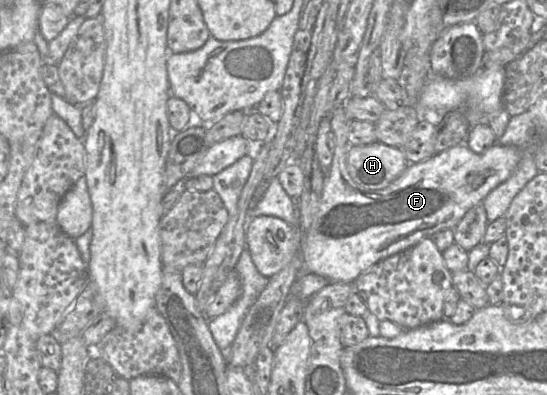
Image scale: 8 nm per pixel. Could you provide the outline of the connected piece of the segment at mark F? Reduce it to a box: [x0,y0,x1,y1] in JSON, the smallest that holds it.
[301,106,522,283]

